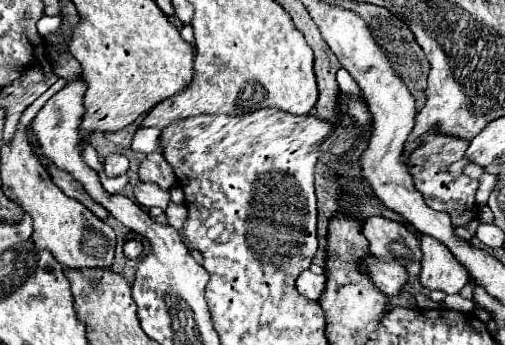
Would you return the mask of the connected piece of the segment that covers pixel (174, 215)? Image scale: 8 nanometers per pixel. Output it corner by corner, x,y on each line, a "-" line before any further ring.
170,202
168,208
166,208
166,218
168,218
168,224
170,224
170,226
174,226
178,232
181,232
182,220
186,220
184,203
174,204
174,202

